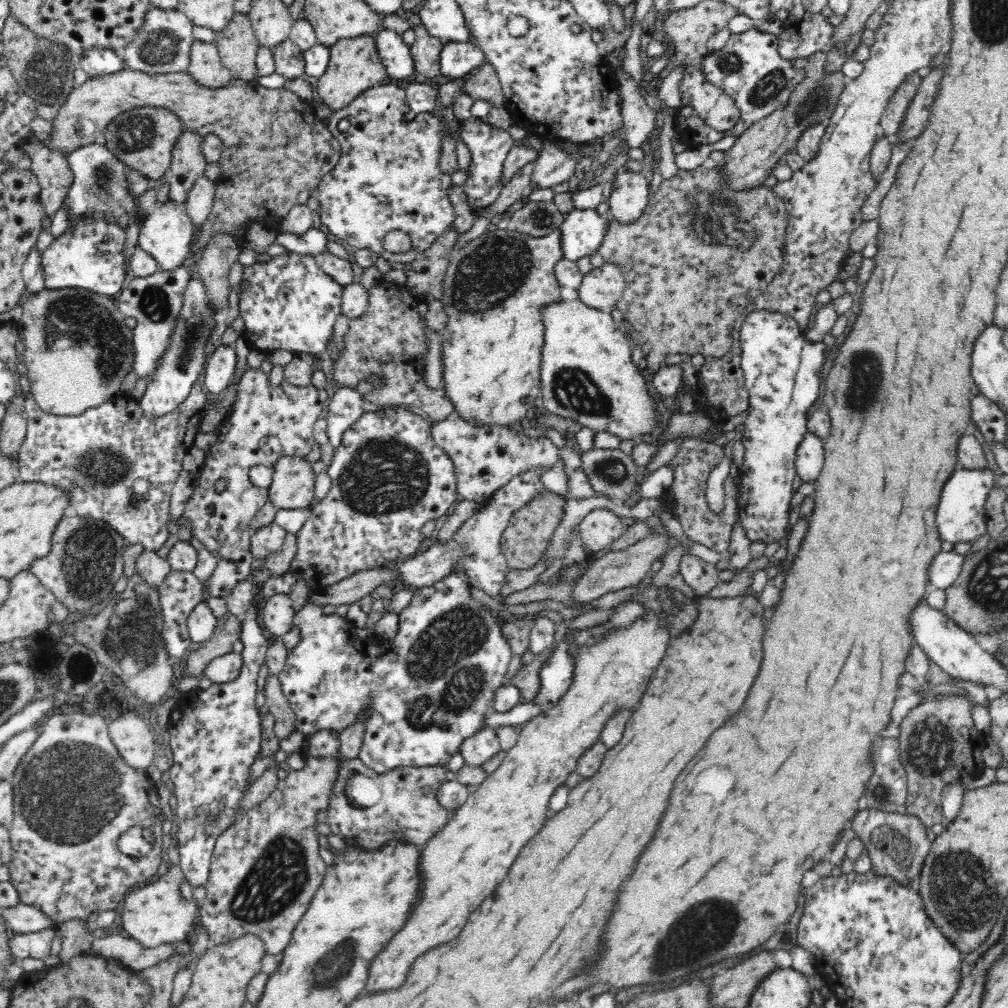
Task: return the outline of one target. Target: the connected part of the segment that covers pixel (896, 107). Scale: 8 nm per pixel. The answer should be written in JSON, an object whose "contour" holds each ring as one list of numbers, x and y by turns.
{"contour":[[917,72,908,74,906,80,892,94,885,113,880,118,880,125,889,138,893,138,898,132,900,124,902,124,902,118,906,114,906,108,912,102,921,82,922,78]]}

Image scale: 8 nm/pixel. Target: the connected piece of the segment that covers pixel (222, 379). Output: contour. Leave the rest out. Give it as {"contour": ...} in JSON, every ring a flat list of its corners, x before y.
{"contour":[[220,345,205,362,204,387,211,395,223,392,234,380,236,351,232,346]]}

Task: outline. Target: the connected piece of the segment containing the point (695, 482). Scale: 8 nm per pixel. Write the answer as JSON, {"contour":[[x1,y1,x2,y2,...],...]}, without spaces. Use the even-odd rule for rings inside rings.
{"contour":[[684,439,679,445,677,454,666,463,666,467,674,470,672,484,663,493,660,500,665,508,671,510,682,529,688,542,698,542,712,558,725,557,729,544,731,543,731,532,733,526,738,522,737,498,739,487,734,485,732,479,727,478,723,484,724,506,720,513,710,508,706,498,707,480,714,466,720,463,729,454,729,448,714,446,711,442,698,441,697,439]]}

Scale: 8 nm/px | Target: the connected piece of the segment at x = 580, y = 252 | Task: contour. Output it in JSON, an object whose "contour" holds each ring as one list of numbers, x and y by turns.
{"contour":[[574,209,567,213,558,228,564,259,576,261,596,250,602,244,608,226,596,209]]}

